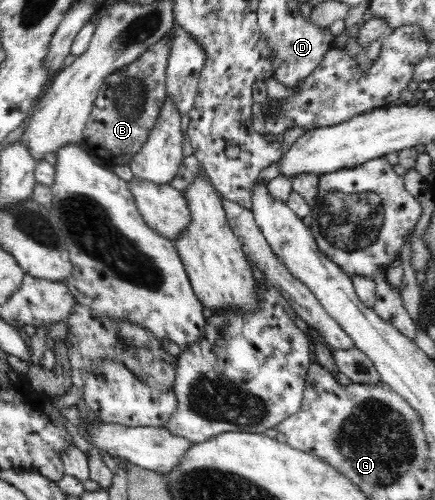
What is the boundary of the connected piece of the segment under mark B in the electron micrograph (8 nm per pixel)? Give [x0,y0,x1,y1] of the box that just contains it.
[82,38,173,166]

